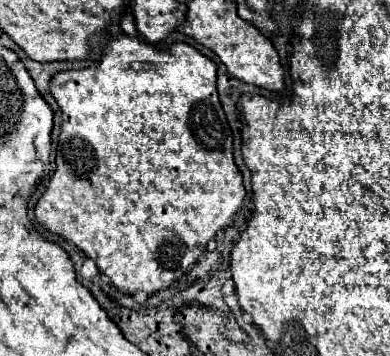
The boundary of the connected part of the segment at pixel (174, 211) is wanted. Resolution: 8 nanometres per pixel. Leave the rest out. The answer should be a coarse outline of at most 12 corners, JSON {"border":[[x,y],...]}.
{"border":[[127,34],[49,92],[35,204],[115,288],[245,198],[215,62]]}

